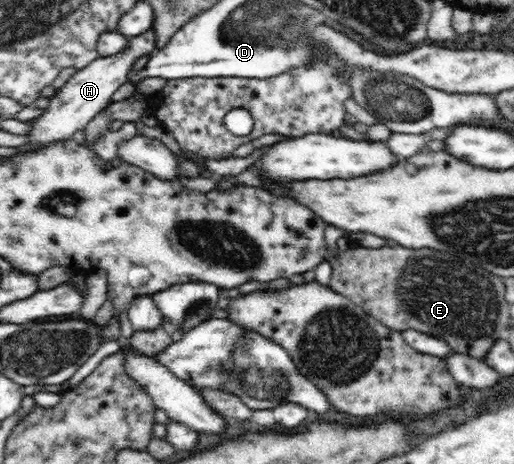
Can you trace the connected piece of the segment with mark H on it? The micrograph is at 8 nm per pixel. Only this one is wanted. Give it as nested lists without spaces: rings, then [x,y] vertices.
[[[150,28],[144,33],[138,34],[129,40],[129,44],[117,54],[108,57],[97,57],[90,65],[77,70],[67,79],[61,89],[57,89],[50,98],[50,104],[43,110],[39,118],[31,120],[31,132],[25,134],[29,143],[25,148],[31,146],[46,147],[57,142],[72,139],[78,130],[84,130],[85,126],[95,118],[105,107],[112,102],[111,95],[128,80],[129,71],[134,62],[143,55],[148,58],[155,52],[155,31]]]

